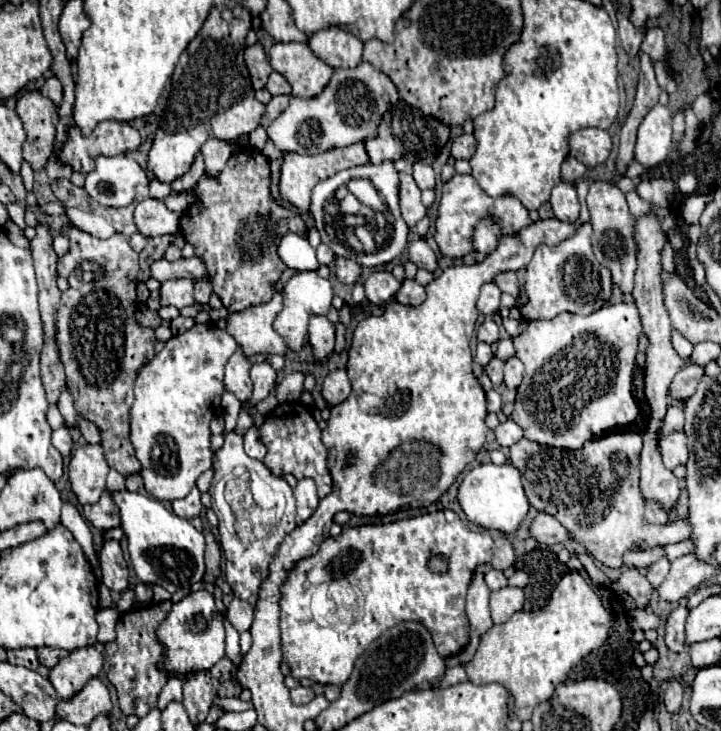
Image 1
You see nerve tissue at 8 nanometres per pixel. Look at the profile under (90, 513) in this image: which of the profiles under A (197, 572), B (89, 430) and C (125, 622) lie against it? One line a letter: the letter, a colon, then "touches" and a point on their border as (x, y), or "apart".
A: touches (116, 507)
B: apart
C: apart

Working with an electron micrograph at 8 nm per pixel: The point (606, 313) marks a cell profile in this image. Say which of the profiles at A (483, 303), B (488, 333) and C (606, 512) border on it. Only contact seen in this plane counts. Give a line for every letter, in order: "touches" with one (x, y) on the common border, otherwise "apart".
A: apart
B: apart
C: touches (561, 447)

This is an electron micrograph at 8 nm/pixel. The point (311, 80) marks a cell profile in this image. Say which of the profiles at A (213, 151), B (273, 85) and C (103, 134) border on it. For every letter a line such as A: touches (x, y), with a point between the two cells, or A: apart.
A: apart
B: touches (285, 79)
C: apart

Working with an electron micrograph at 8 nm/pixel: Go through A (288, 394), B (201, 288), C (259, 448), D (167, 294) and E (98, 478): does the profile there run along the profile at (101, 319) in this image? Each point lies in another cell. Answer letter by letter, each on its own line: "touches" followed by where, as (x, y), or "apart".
A: apart
B: apart
C: apart
D: apart
E: touches (104, 455)

